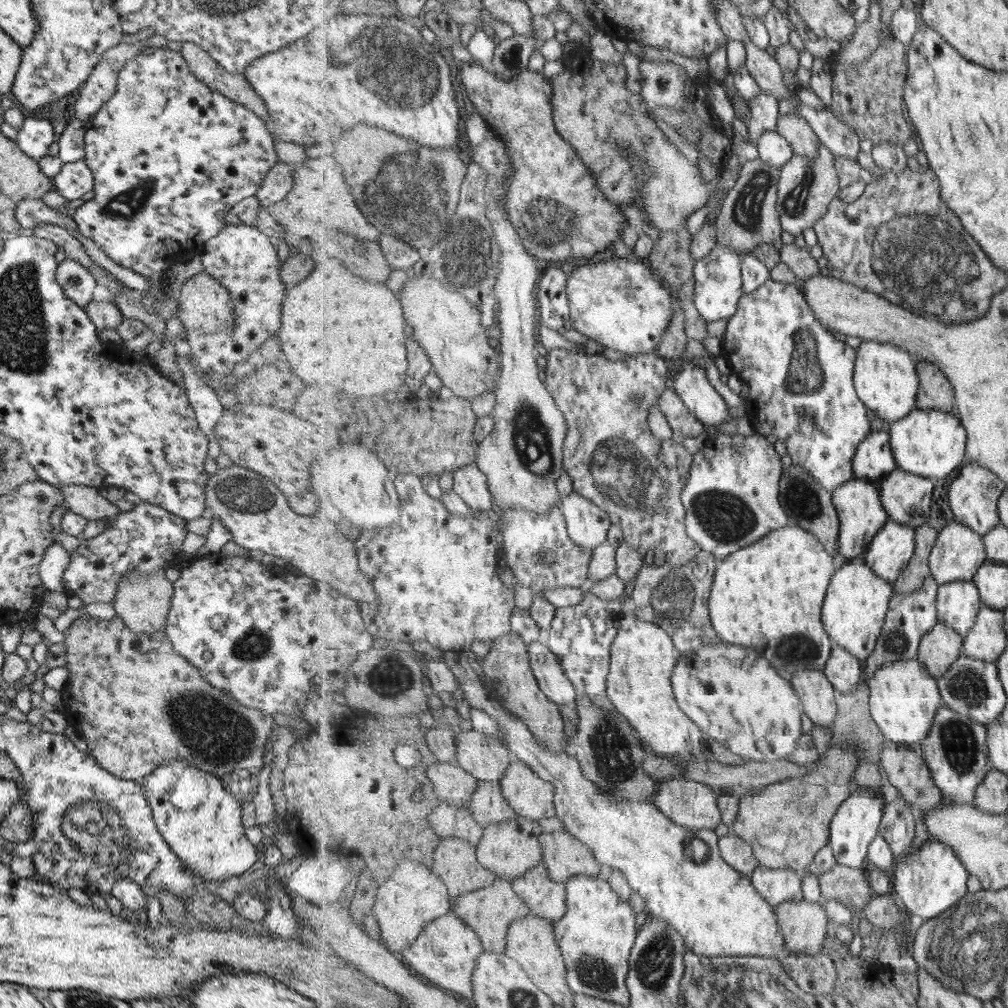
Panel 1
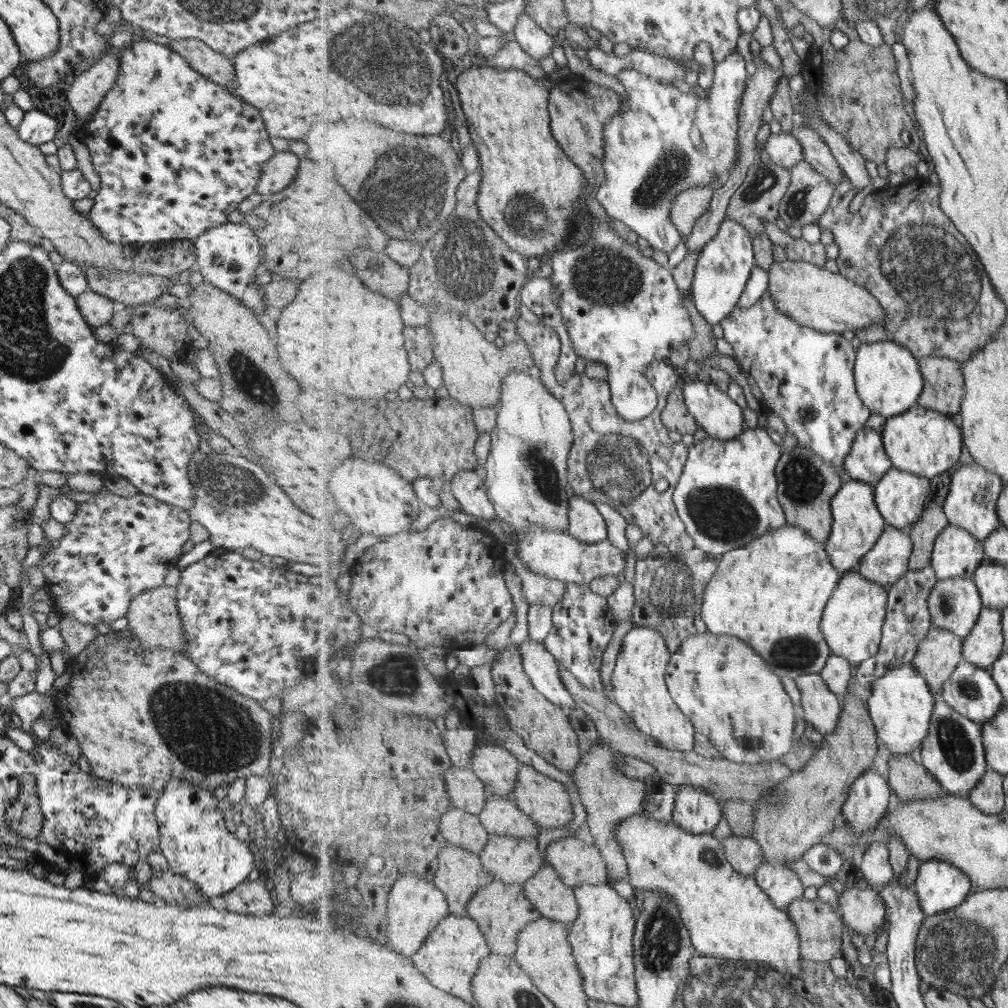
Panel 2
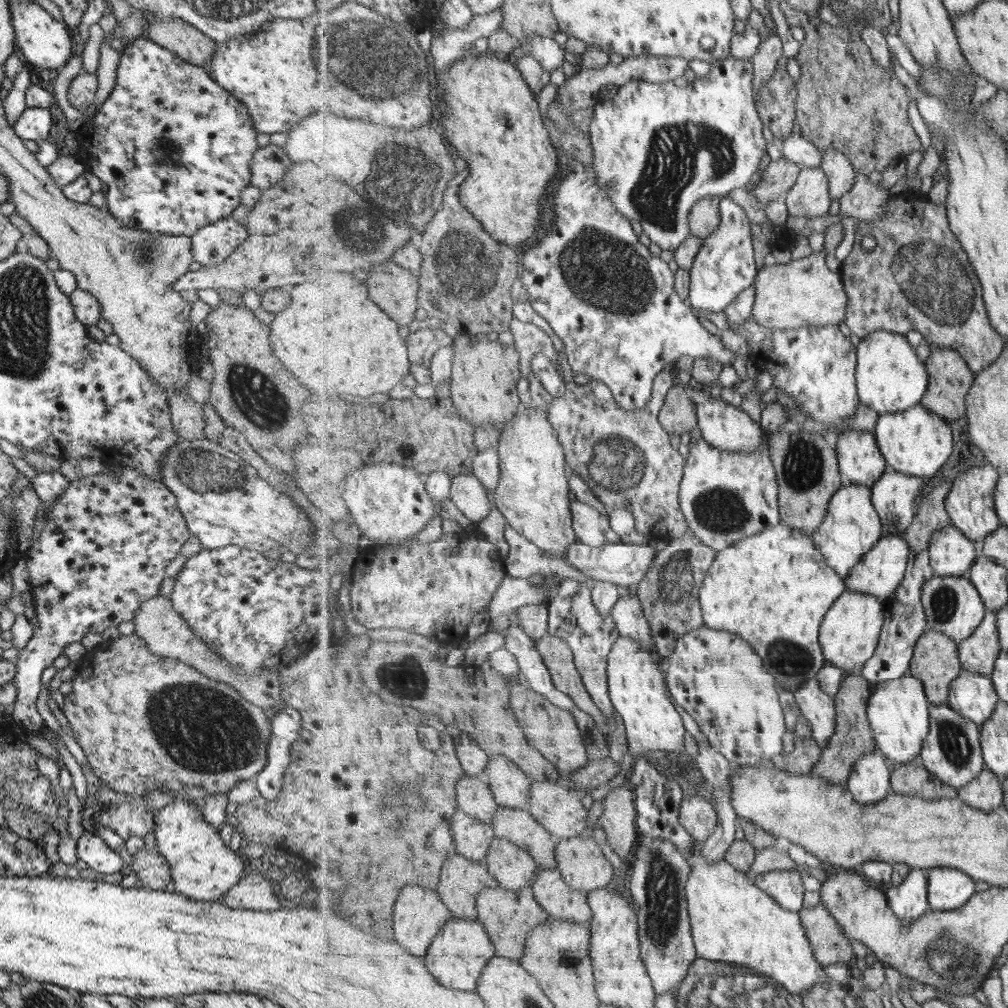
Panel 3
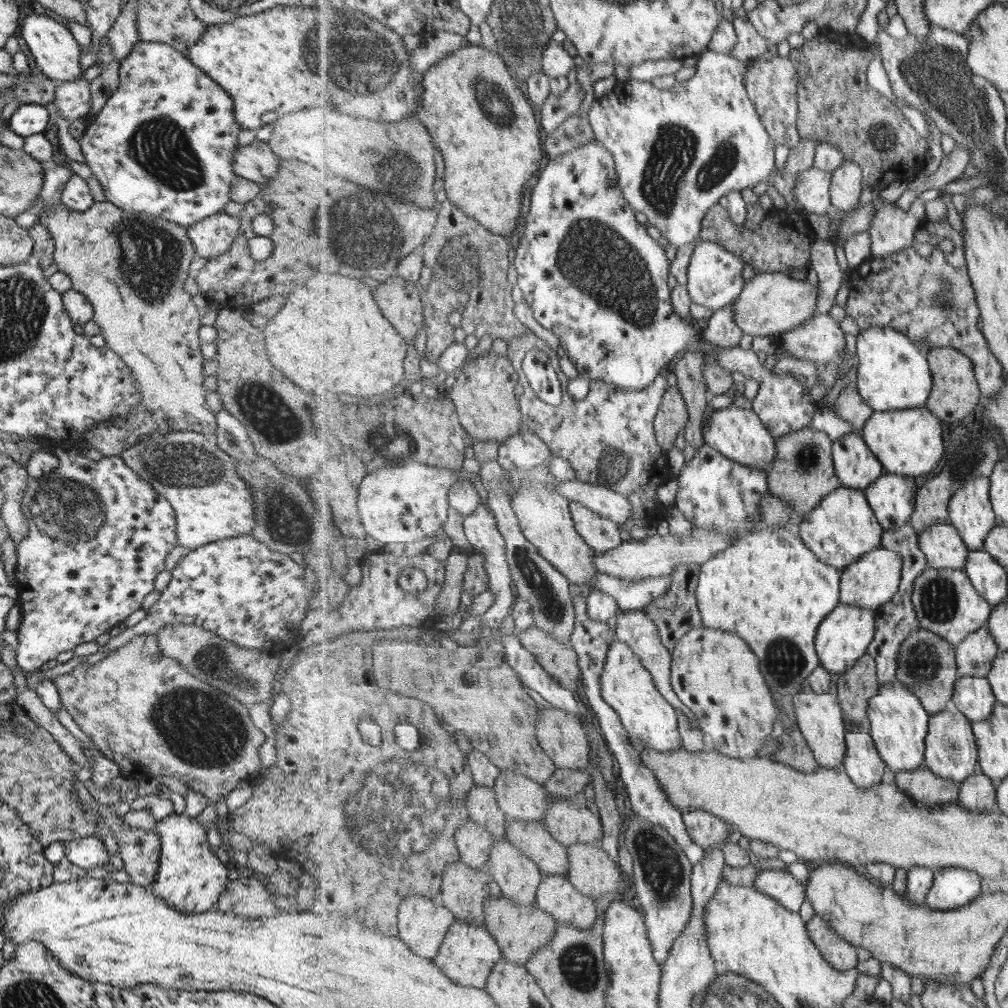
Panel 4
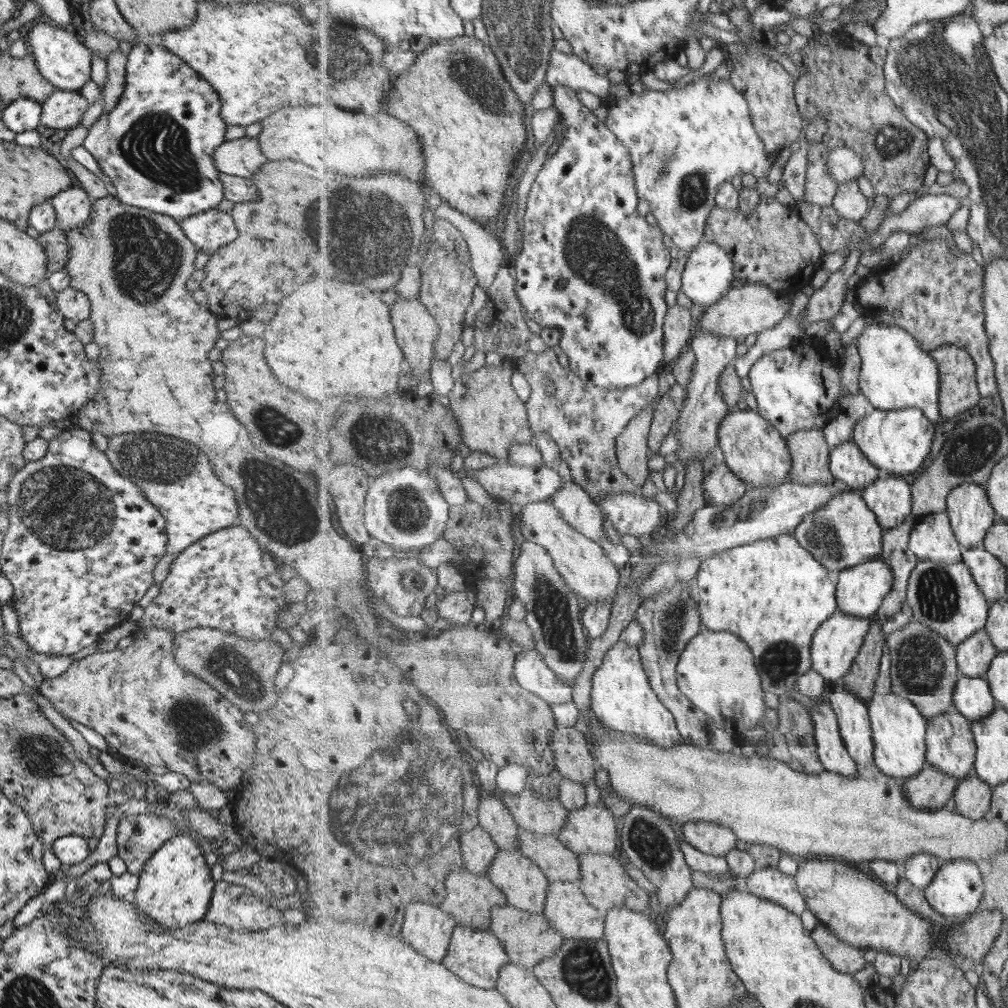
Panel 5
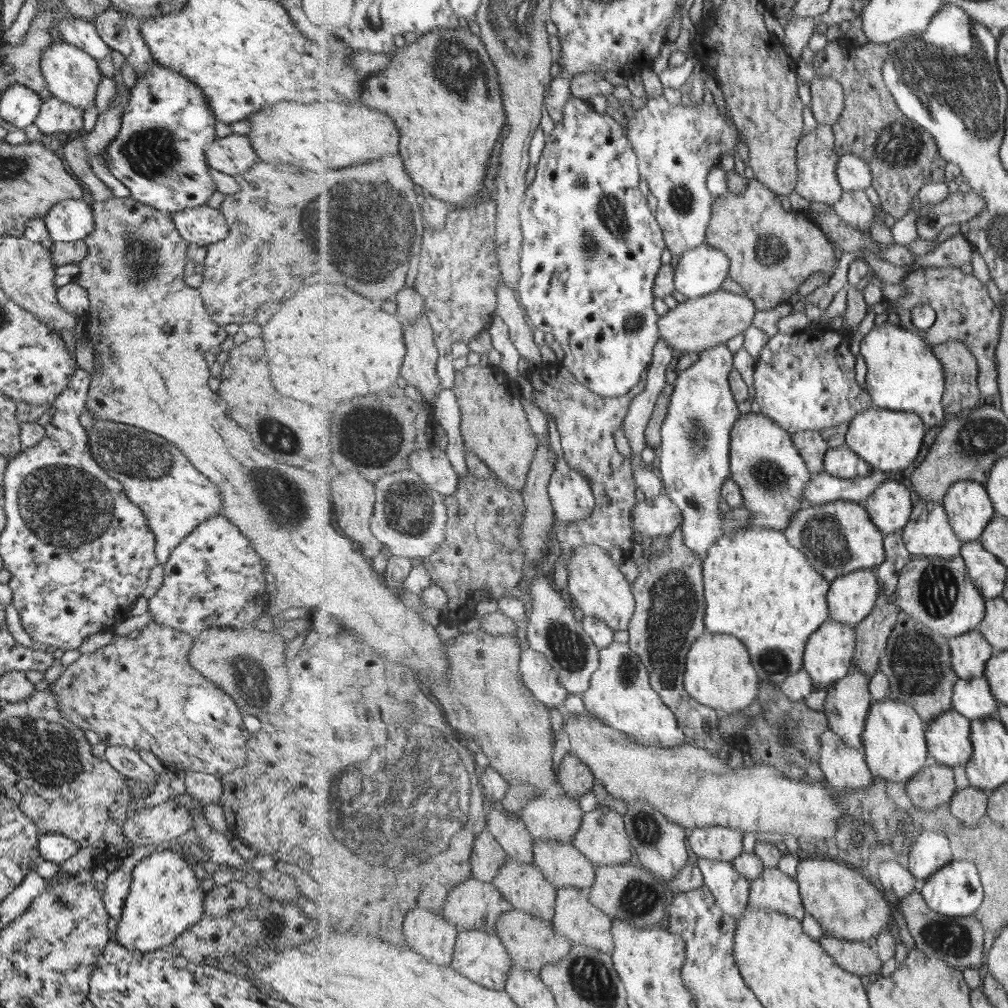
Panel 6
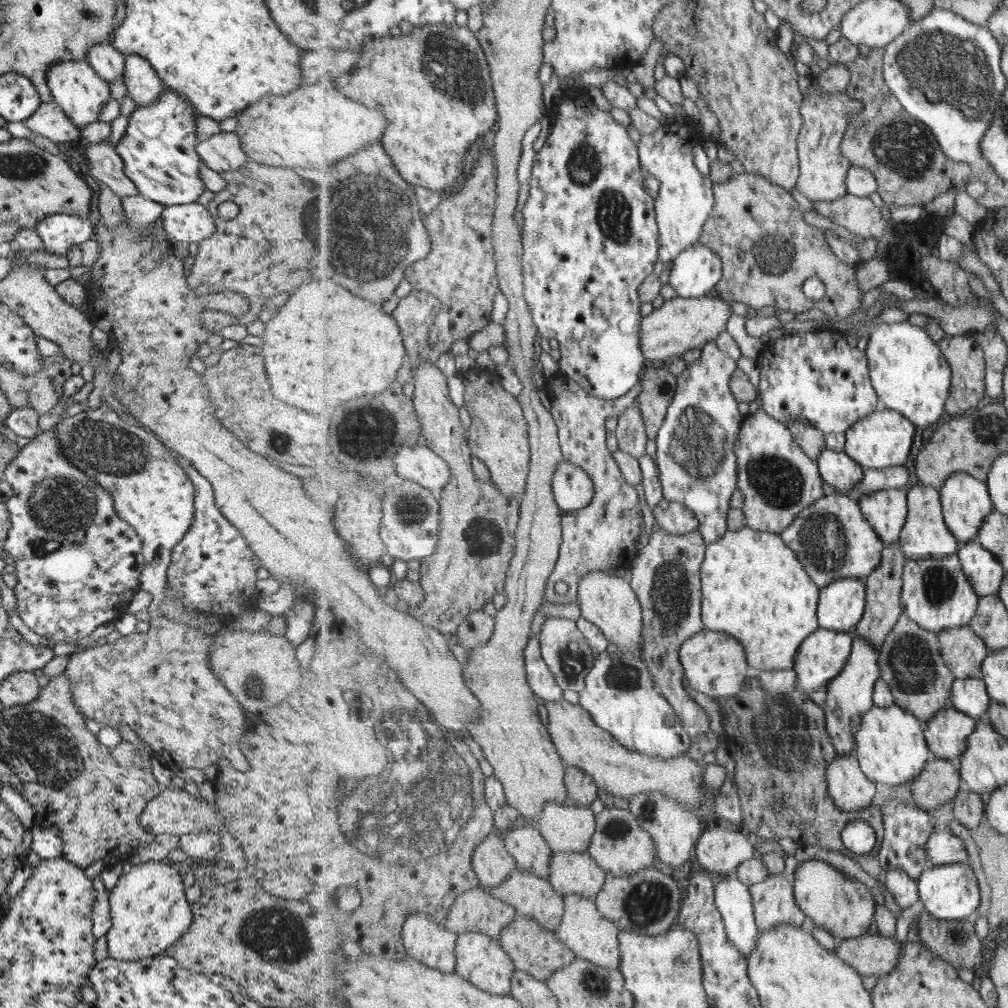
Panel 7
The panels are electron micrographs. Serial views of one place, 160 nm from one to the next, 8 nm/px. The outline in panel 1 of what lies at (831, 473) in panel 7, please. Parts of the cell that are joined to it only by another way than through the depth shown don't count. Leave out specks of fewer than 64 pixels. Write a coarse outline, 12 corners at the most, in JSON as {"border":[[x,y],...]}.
{"border":[[889,431],[872,432],[854,458],[857,478],[878,483],[898,468]]}

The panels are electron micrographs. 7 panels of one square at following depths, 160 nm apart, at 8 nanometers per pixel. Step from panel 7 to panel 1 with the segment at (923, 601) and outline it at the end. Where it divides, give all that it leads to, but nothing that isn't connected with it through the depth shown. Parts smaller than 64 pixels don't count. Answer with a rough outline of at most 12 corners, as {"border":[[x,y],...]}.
{"border":[[974,581],[938,588],[938,622],[964,637],[983,606]]}

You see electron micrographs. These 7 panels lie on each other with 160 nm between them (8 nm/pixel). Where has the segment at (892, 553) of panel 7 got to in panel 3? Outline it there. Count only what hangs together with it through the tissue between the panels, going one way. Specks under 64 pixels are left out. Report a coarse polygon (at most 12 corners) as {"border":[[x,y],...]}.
{"border":[[860,671],[835,696],[835,734],[808,776],[847,785],[877,749]]}

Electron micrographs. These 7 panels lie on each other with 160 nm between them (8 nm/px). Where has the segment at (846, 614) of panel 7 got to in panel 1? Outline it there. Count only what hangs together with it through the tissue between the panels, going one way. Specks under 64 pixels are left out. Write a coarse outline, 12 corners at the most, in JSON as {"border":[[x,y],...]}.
{"border":[[890,519],[864,557],[894,584],[916,551],[916,529]]}

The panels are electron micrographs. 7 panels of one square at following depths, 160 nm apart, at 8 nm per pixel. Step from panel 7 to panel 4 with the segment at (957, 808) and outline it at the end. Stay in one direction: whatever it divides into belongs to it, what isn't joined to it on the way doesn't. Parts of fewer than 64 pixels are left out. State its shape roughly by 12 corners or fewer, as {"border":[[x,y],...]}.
{"border":[[982,774],[960,784],[958,804],[971,811],[999,807],[999,786]]}

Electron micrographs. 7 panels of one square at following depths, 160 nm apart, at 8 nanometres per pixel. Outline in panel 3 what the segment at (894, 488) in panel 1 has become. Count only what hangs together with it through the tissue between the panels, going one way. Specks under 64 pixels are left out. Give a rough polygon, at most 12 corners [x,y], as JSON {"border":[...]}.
{"border":[[890,469],[872,486],[885,534],[904,535],[925,497],[923,477]]}

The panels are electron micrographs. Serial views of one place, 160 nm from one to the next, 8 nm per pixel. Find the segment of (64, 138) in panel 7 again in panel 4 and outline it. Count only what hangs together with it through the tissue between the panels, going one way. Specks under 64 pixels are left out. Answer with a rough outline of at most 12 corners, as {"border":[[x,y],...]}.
{"border":[[83,76],[57,83],[50,116],[72,122],[90,110]]}

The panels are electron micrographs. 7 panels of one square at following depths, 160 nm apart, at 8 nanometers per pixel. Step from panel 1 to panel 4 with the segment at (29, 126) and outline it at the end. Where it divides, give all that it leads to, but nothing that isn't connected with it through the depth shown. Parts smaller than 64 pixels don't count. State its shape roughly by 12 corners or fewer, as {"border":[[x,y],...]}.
{"border":[[23,104],[7,127],[17,136],[42,133],[50,117],[46,106]]}

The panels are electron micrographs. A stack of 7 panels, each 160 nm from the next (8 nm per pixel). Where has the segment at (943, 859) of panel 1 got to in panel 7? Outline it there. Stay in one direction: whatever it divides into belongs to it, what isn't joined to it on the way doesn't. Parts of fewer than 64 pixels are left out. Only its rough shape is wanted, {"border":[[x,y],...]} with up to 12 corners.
{"border":[[967,863],[918,878],[923,908],[941,921],[972,919],[981,890]]}

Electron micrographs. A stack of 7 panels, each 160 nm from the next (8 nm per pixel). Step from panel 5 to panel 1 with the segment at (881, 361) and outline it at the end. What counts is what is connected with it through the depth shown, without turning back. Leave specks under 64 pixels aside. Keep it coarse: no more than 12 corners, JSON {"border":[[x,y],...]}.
{"border":[[862,341],[854,385],[887,423],[918,404],[917,359]]}

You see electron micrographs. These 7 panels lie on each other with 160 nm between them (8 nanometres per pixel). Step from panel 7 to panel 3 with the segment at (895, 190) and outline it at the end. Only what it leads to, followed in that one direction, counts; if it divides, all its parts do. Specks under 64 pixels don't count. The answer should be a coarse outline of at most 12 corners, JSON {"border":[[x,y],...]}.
{"border":[[861,33],[805,36],[793,134],[883,173],[922,150]]}

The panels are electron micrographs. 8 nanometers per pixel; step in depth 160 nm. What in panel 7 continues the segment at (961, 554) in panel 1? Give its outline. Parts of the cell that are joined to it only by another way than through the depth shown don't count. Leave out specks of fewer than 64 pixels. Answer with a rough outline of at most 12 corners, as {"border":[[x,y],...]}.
{"border":[[908,488],[910,510],[901,536],[908,558],[957,553],[940,490]]}

